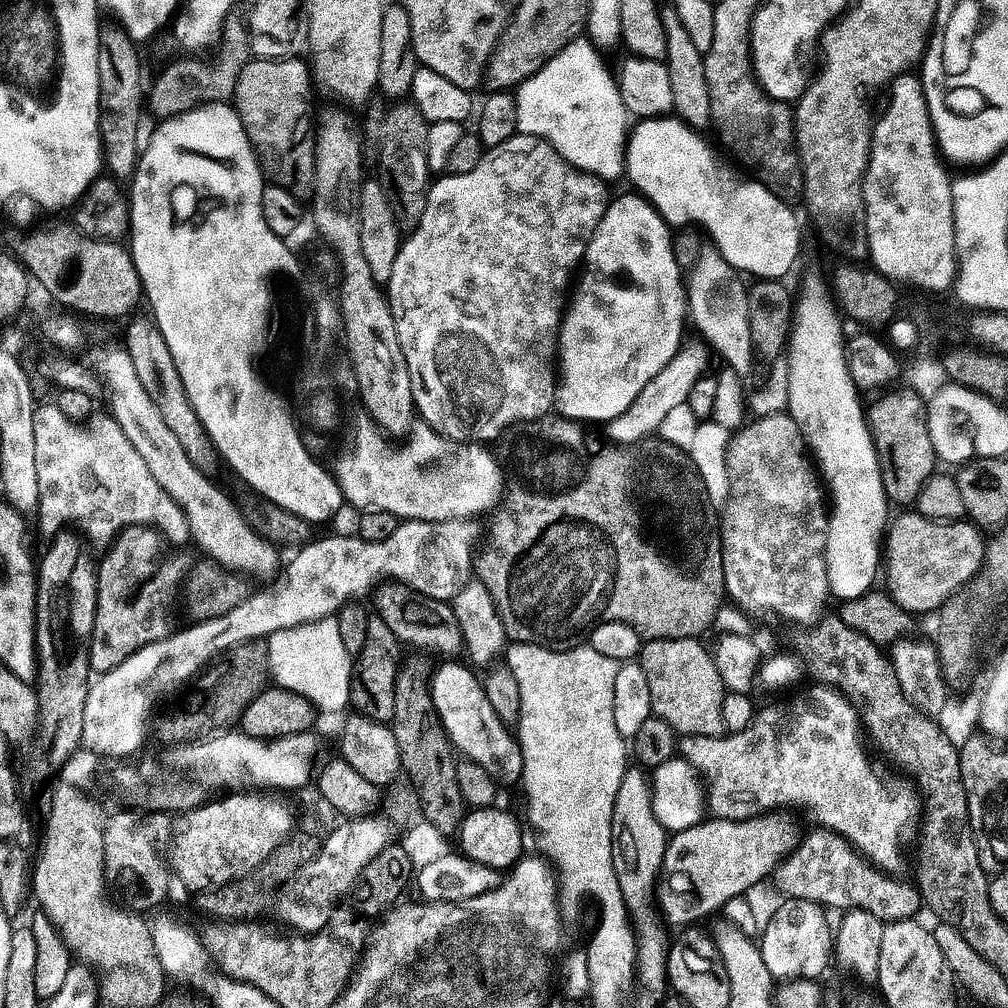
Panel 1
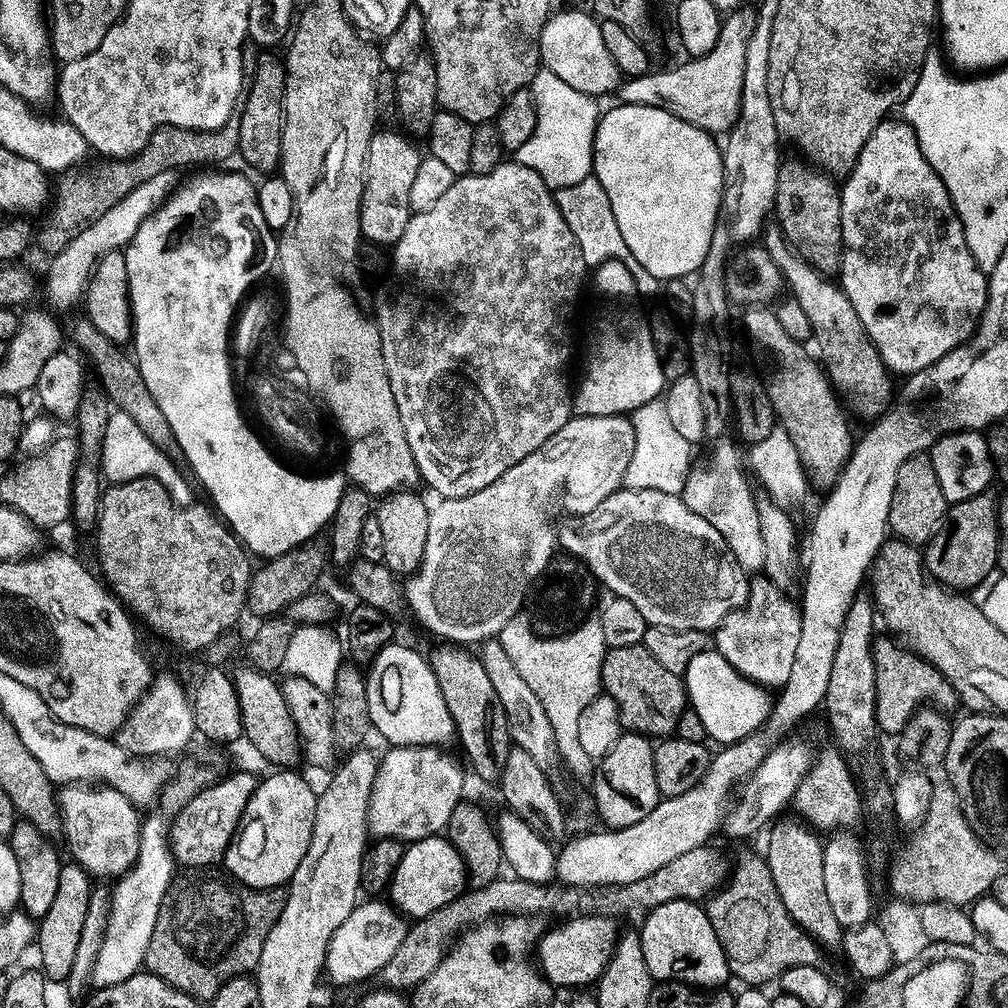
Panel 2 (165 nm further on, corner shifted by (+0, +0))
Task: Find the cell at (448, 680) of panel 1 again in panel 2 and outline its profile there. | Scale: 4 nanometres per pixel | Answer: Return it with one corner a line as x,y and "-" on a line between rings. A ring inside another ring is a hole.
393,642
366,672
369,718
375,735
398,748
438,748
457,739
456,724
429,661
412,648

